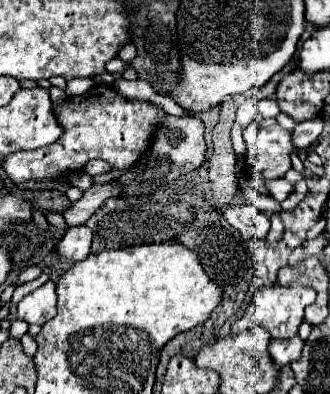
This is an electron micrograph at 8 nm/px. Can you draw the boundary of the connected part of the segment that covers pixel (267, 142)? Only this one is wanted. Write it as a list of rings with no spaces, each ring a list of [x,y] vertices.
[[[252,124],[244,130],[244,138],[248,144],[246,150],[246,170],[254,170],[262,178],[254,178],[254,192],[264,196],[266,186],[264,182],[282,178],[286,170],[292,168],[290,152],[292,132],[284,130],[280,124],[268,128],[252,128]]]

